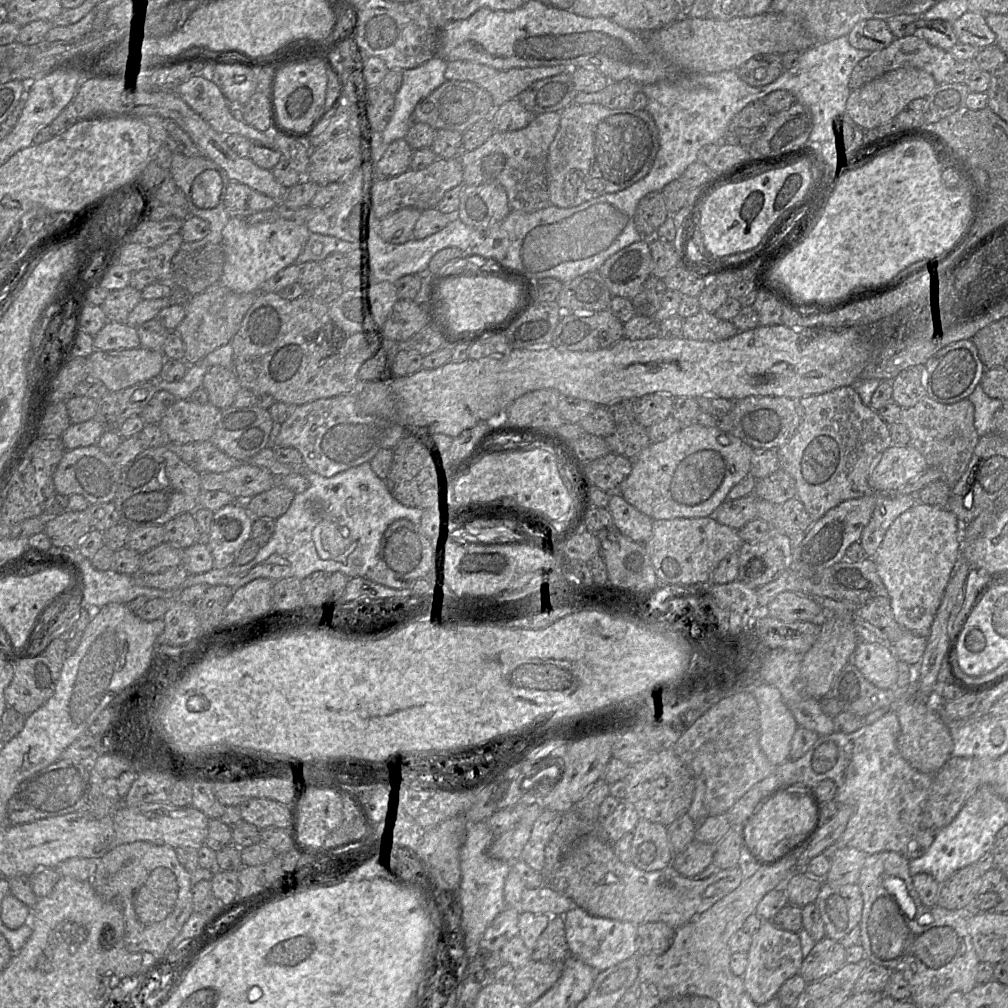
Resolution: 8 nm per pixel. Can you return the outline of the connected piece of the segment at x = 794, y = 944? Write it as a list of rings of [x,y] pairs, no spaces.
[[[763,920],[759,929],[751,935],[751,944],[746,954],[747,967],[742,976],[744,989],[757,1005],[763,1005],[774,998],[782,984],[798,974],[803,961],[797,933],[779,929],[769,920]]]

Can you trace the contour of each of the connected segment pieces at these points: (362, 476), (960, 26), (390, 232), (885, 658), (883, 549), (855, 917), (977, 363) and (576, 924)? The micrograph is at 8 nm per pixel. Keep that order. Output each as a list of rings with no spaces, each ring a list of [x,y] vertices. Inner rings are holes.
[[[369,462],[349,468],[332,477],[323,477],[308,470],[300,472],[309,480],[309,488],[296,494],[287,511],[274,521],[274,531],[267,544],[260,547],[256,556],[245,565],[231,564],[222,569],[211,569],[202,574],[189,574],[181,589],[196,584],[207,586],[227,586],[233,590],[257,579],[266,578],[277,582],[285,578],[303,580],[315,572],[342,573],[348,579],[365,577],[376,564],[381,535],[395,521],[407,521],[418,525],[425,510],[403,507],[390,497],[385,480],[375,476]]]
[[[967,11],[952,23],[958,43],[984,48],[996,44],[996,34],[988,26],[985,15]]]
[[[414,207],[401,208],[380,220],[382,234],[393,243],[404,243],[413,238],[414,226],[421,211]]]
[[[860,640],[850,662],[874,686],[880,689],[888,689],[896,686],[897,660],[890,648],[880,643]]]
[[[920,502],[900,514],[887,529],[874,557],[871,559],[875,562],[878,576],[889,595],[894,619],[904,631],[925,638],[928,637],[952,569],[959,557],[961,534],[962,523],[952,511],[948,508],[931,506]],[[915,607],[922,608],[922,614],[918,619],[910,620],[908,614]]]
[[[822,881],[814,904],[830,939],[842,940],[860,923],[863,899],[857,883],[830,885]]]
[[[972,339],[952,343],[935,353],[925,363],[926,395],[942,404],[953,404],[967,399],[985,372],[985,366],[979,358],[978,350]]]
[[[572,906],[563,918],[569,954],[579,958],[596,972],[638,955],[636,947],[638,925],[634,923],[593,916],[577,906]]]

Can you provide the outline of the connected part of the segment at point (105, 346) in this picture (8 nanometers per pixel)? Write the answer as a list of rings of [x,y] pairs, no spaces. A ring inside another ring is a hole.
[[[107,322],[93,337],[95,350],[120,351],[140,347],[137,328],[126,323]]]

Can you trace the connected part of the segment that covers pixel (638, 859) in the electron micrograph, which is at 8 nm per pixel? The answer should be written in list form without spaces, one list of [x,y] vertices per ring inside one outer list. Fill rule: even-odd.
[[[639,818],[630,846],[630,862],[646,872],[670,867],[673,851],[667,827],[661,823]]]

